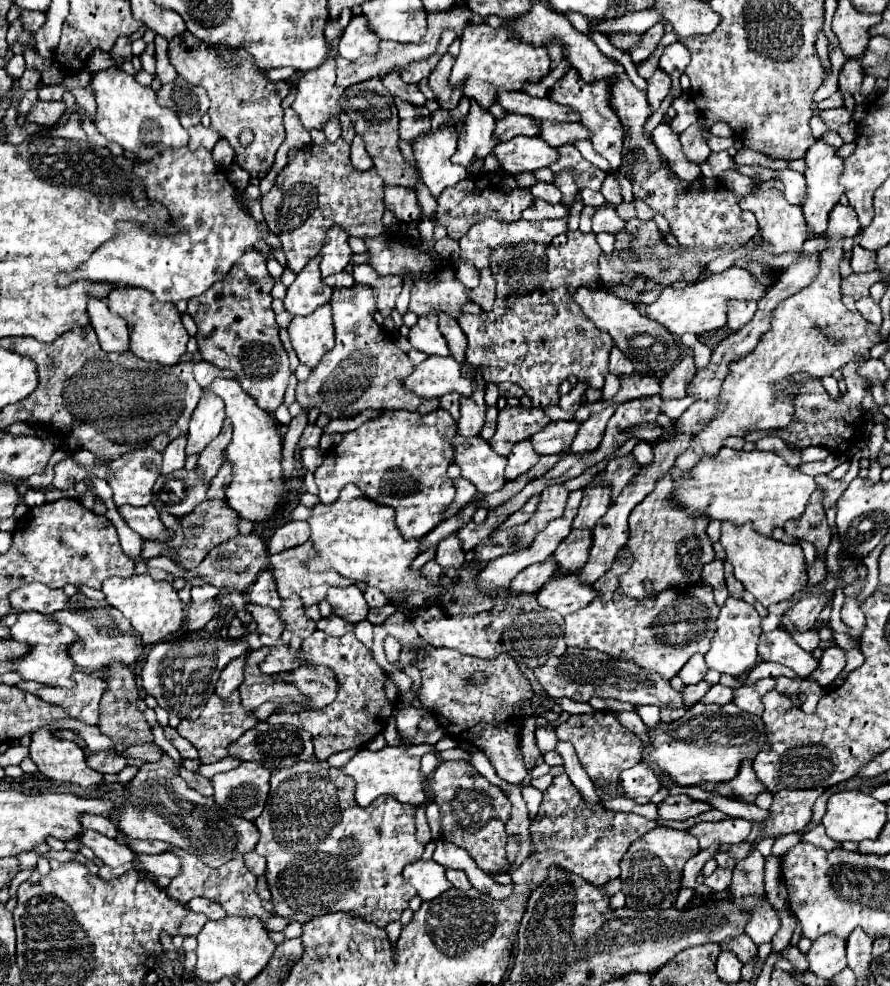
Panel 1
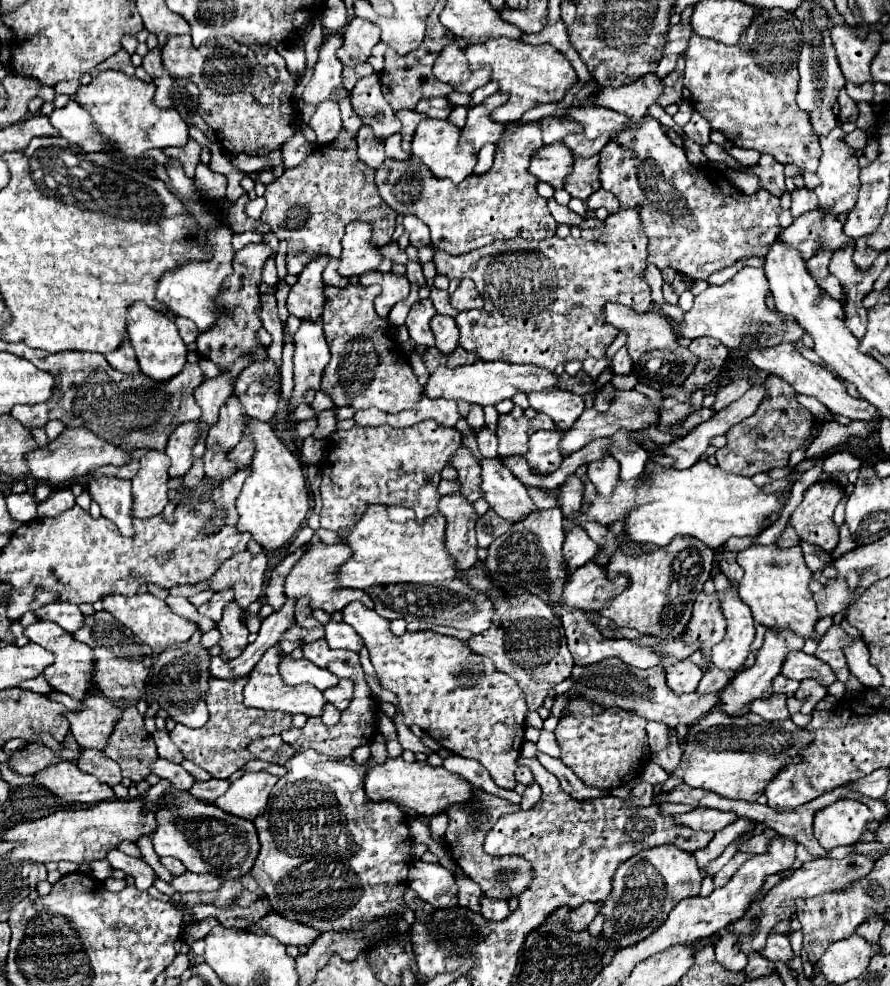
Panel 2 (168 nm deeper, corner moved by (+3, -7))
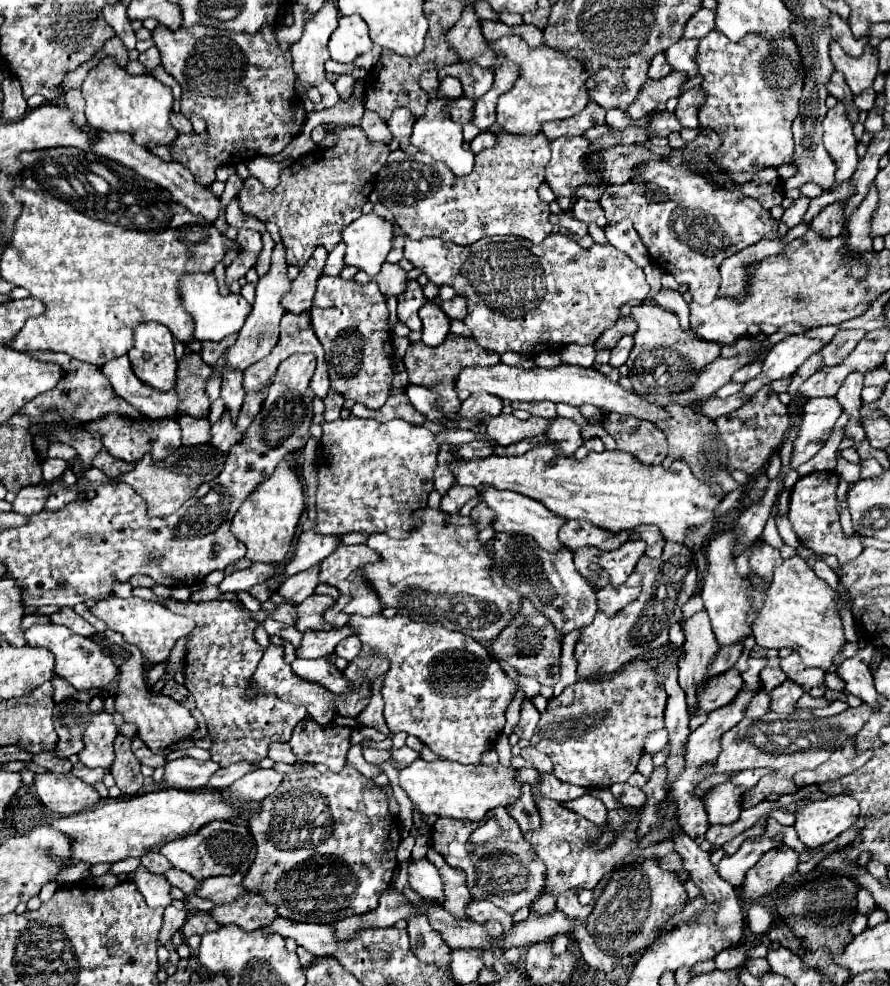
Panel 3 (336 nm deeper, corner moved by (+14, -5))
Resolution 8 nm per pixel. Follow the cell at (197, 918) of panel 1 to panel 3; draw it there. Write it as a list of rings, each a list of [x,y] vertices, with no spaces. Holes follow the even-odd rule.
[[[196,912],[192,914],[186,924],[182,926],[182,936],[184,938],[190,938],[194,934],[204,934],[208,930],[218,930],[220,924],[210,916],[210,914],[204,914],[204,912]]]

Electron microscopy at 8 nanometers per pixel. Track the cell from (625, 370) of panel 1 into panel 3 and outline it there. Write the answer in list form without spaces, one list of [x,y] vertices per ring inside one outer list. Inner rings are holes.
[[[624,336],[620,338],[620,342],[612,348],[612,356],[610,356],[610,364],[612,366],[622,366],[628,360],[628,354],[632,350],[632,336]]]

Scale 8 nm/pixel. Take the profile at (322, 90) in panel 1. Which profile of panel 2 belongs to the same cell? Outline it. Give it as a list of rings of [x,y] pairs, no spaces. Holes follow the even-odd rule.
[[[327,36],[323,40],[323,46],[319,48],[319,60],[313,68],[313,76],[301,96],[303,104],[321,104],[325,100],[335,100],[339,102],[341,98],[347,98],[349,92],[341,86],[341,70],[343,64],[335,56],[337,48],[341,46],[341,36]],[[331,94],[341,94],[341,98],[329,98]]]

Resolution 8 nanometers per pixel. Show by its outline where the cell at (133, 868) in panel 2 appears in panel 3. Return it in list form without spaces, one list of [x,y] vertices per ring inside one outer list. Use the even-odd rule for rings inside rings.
[[[140,866],[134,872],[134,884],[142,892],[146,904],[150,908],[158,908],[158,906],[166,908],[166,906],[172,904],[170,890],[168,890],[168,880],[164,876],[156,876],[150,870],[146,870],[144,866]]]

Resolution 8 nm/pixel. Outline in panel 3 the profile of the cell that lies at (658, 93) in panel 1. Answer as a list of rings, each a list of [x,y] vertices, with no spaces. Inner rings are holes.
[[[680,40],[676,44],[672,44],[668,50],[666,50],[666,56],[668,56],[668,62],[672,62],[672,68],[674,70],[682,70],[686,72],[688,76],[696,76],[698,70],[696,70],[696,50],[698,50],[698,40],[696,42],[688,42],[688,40]]]

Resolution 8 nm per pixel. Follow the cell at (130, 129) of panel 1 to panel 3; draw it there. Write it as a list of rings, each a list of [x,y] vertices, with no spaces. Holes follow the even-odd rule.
[[[110,56],[102,60],[84,80],[82,94],[86,100],[86,120],[98,130],[126,132],[134,138],[136,144],[170,144],[178,132],[170,124],[172,110],[172,90],[158,82],[150,74],[132,76]]]

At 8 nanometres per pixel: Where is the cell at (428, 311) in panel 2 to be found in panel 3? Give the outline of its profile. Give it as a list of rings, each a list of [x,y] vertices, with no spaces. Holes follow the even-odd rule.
[[[410,280],[406,292],[398,296],[398,318],[410,328],[410,330],[422,330],[422,322],[418,318],[418,310],[426,304],[426,296],[422,292],[422,286],[418,280]]]

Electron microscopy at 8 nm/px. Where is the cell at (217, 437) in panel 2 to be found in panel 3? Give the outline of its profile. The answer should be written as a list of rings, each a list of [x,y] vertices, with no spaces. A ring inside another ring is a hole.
[[[224,370],[224,382],[222,382],[222,398],[226,402],[226,410],[230,410],[230,416],[236,418],[244,400],[244,386],[242,386],[242,370]]]

